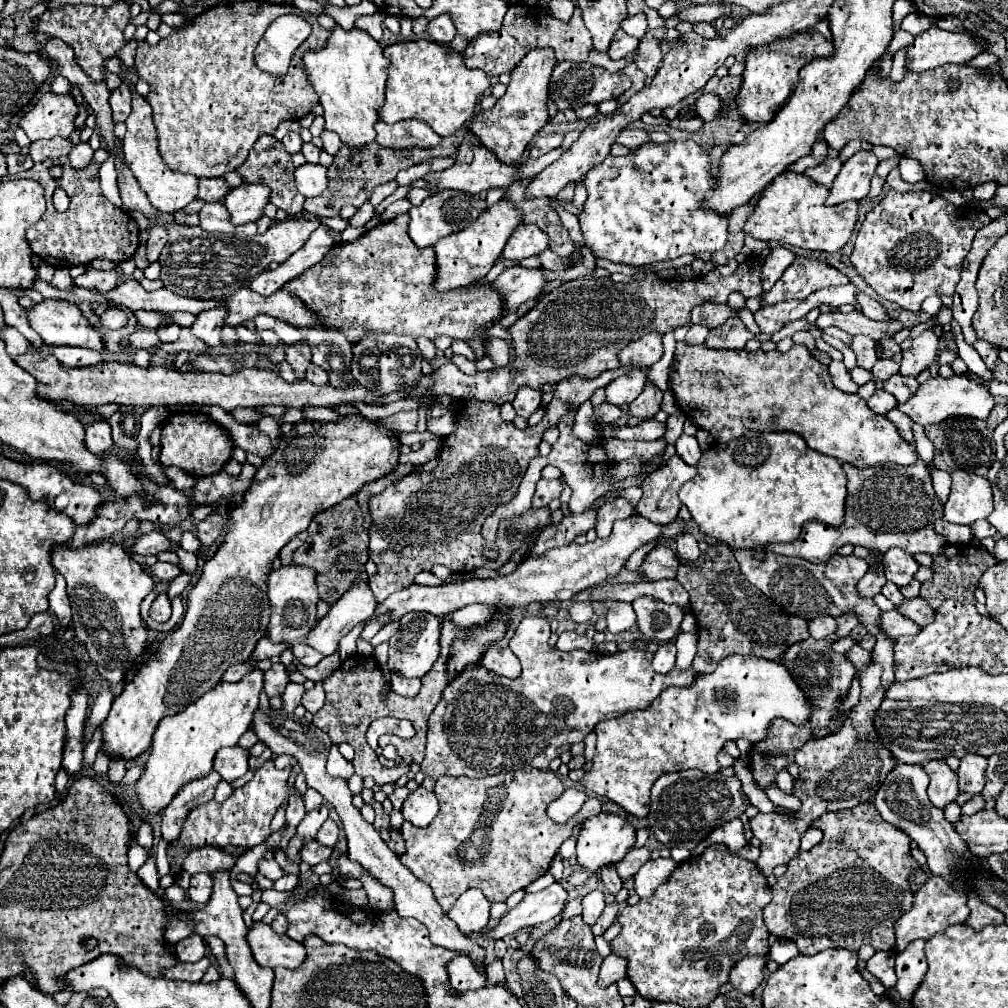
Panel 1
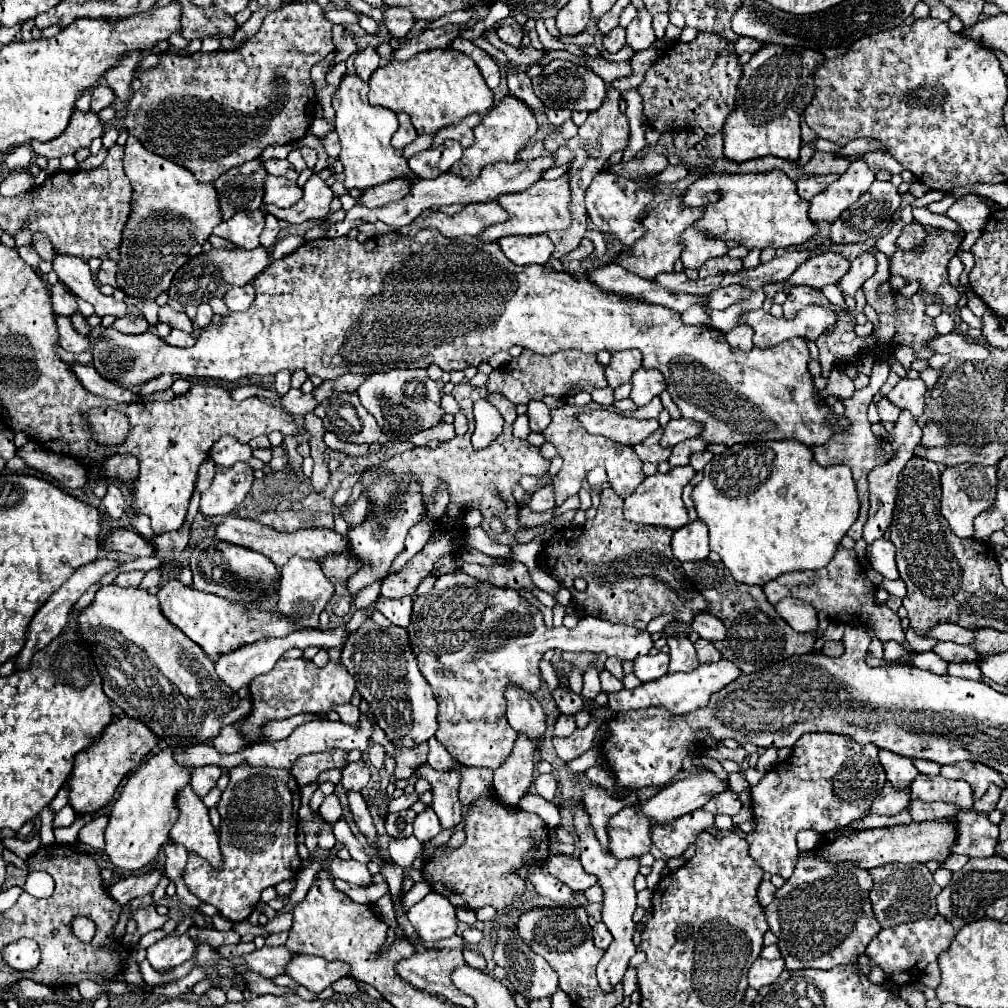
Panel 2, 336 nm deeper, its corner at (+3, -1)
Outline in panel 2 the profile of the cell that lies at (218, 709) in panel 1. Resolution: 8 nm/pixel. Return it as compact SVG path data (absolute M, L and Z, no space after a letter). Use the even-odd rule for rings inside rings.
M188 746L176 748L176 750L174 748L166 748L166 750L158 752L158 754L154 754L134 774L130 774L128 782L120 790L120 796L114 802L112 812L110 812L110 822L108 822L108 828L106 828L106 848L104 848L104 852L114 862L114 866L118 866L122 870L144 868L144 866L148 866L158 856L160 846L168 840L168 832L170 832L172 824L176 822L176 814L178 814L176 796L180 794L180 788L186 788L190 784L190 772L192 772L192 768L178 764L176 758L174 758L176 752L184 752L186 748Z

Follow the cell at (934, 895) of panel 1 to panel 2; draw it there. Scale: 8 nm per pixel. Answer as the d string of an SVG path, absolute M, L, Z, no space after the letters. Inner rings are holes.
M936 914L928 920L916 920L916 922L898 924L898 926L880 930L878 936L868 944L866 956L872 960L872 964L878 964L884 970L888 980L902 986L902 984L908 984L910 980L912 982L918 980L922 970L930 962L938 960L940 952L944 952L944 948L952 944L954 936L956 936L956 930L952 928L950 920L944 920L944 916Z

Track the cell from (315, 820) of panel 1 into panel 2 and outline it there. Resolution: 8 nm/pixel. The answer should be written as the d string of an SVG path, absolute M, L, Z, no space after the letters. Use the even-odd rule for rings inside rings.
M334 794L326 796L326 800L324 800L322 806L318 808L318 812L320 812L320 816L322 816L330 826L334 826L336 820L342 818L342 808L340 808L340 802L338 802L338 798L336 798Z

